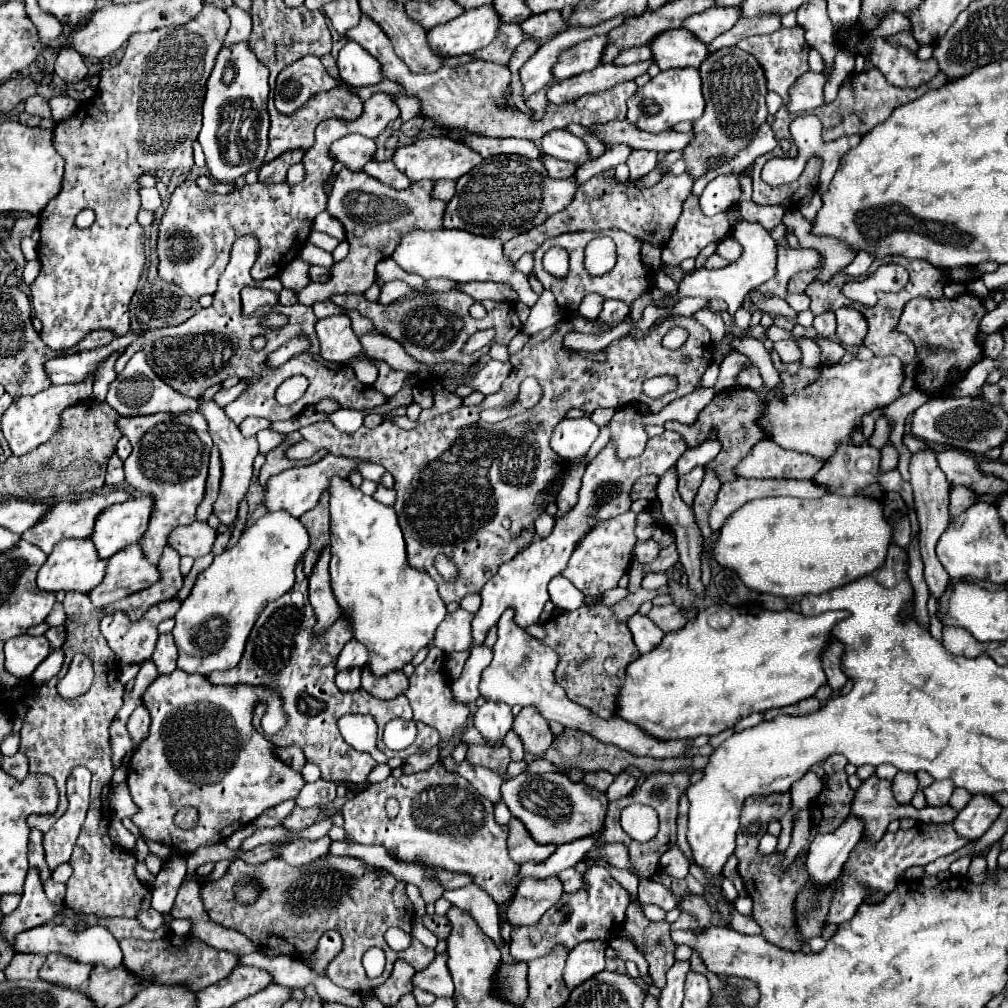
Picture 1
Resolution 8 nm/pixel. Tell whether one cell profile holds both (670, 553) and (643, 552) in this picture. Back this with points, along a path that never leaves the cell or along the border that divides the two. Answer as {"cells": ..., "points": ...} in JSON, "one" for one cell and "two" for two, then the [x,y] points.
{"cells":"two","points":[[644,565],[655,561],[661,549]]}

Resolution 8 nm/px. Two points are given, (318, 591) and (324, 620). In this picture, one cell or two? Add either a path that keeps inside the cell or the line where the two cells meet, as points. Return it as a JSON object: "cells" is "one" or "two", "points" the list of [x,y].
{"cells":"one","points":[[325,605]]}

